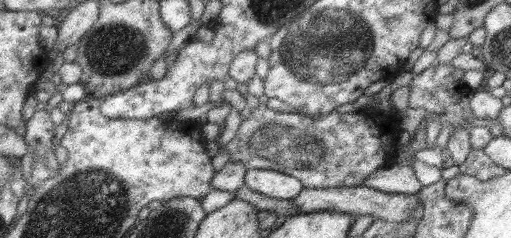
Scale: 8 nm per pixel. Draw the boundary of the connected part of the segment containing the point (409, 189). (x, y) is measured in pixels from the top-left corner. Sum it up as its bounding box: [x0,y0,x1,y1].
[361,156,422,195]

